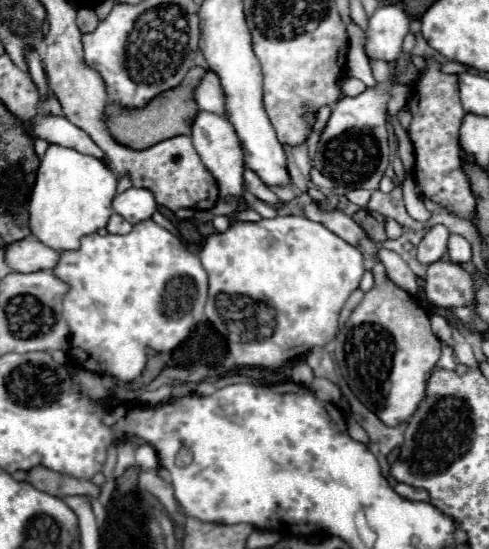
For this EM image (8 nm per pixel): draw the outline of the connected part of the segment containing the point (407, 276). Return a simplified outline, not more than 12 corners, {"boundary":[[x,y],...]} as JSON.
{"boundary":[[384,250],[378,254],[388,278],[408,294],[420,292],[416,274],[398,254]]}

